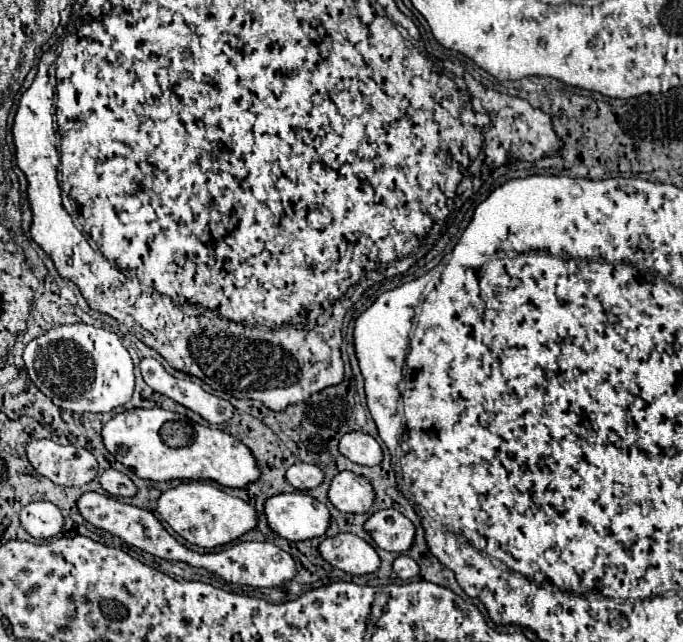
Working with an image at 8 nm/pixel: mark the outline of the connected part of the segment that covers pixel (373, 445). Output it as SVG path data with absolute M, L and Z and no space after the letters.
M350 432L344 434L338 442L338 450L342 456L346 456L354 464L364 464L364 466L376 466L382 462L382 450L380 444L364 434L364 432Z

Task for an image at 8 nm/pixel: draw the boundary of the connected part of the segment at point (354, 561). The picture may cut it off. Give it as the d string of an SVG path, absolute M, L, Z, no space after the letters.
M346 532L332 538L324 538L318 546L318 552L328 564L348 574L370 574L376 572L380 566L380 558L374 546Z

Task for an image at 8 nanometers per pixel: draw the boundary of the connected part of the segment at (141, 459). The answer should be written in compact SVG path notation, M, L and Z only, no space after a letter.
M132 408L116 414L104 424L102 442L120 464L134 470L138 478L152 482L212 480L220 486L242 488L260 476L252 452L240 440L162 408Z

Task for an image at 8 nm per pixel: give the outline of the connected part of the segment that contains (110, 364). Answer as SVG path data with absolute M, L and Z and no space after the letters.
M54 326L30 340L24 362L32 384L56 406L72 412L110 412L130 400L135 388L134 363L118 334L90 326Z

